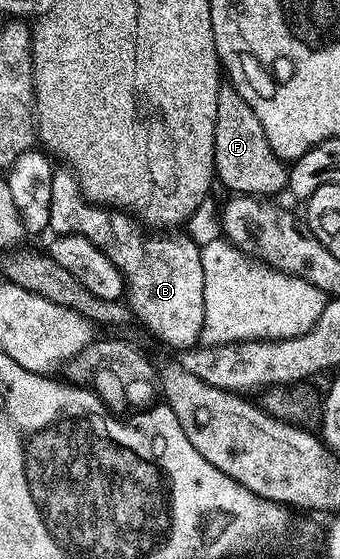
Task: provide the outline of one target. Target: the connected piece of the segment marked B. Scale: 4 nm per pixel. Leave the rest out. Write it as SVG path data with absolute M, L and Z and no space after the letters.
M53 170L50 185L50 221L48 231L53 236L81 235L86 237L124 275L126 302L131 314L140 318L140 323L152 335L157 335L168 347L192 349L200 343L200 329L204 320L204 282L202 281L201 244L195 243L188 235L170 235L174 233L152 233L144 235L145 228L135 215L123 210L91 203L80 191L80 182L71 170Z

